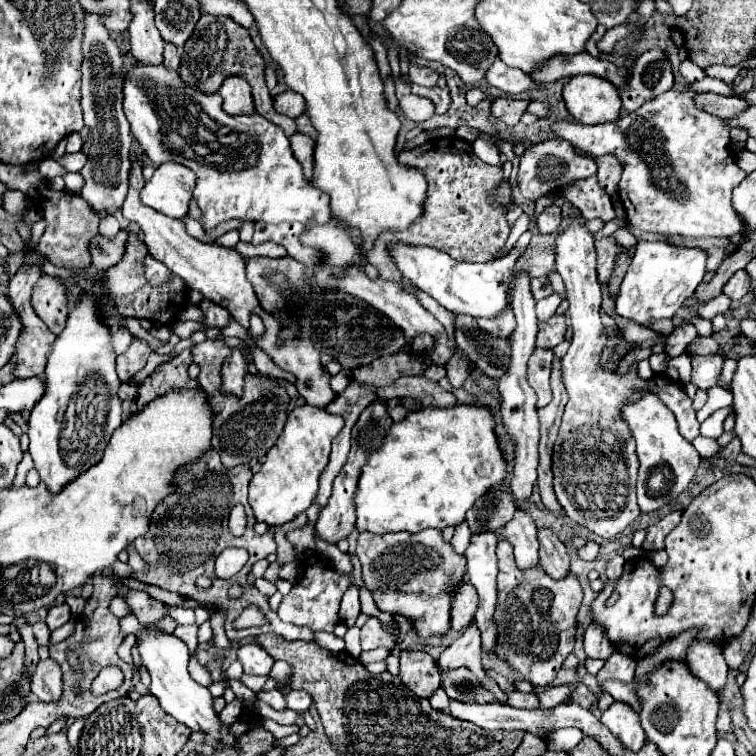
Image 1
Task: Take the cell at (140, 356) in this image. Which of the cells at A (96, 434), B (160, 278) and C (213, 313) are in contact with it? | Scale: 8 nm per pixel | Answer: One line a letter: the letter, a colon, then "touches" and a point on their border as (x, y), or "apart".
A: touches (115, 369)
B: apart
C: apart

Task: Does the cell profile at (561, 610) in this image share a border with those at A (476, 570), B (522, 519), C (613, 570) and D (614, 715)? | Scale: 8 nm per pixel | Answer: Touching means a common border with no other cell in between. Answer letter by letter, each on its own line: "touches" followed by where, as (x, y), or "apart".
A: touches (496, 596)
B: touches (514, 557)
C: apart
D: apart

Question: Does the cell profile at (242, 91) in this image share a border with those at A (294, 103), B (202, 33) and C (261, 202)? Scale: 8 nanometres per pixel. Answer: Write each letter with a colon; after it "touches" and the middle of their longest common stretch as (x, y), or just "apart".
A: apart
B: touches (247, 82)
C: touches (231, 114)

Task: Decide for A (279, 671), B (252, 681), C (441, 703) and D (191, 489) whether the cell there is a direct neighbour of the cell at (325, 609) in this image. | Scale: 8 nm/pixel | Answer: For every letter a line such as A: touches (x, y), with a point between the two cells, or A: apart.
A: apart
B: apart
C: apart
D: touches (294, 624)

